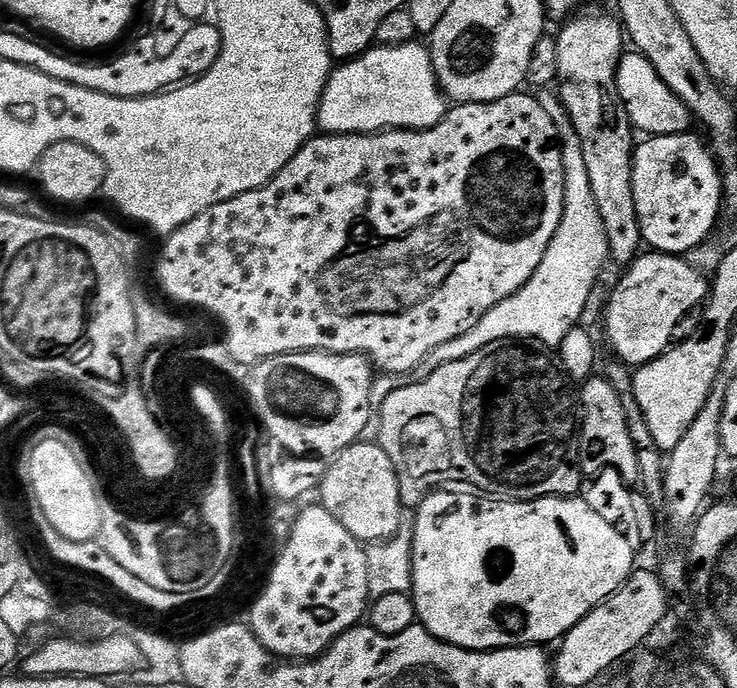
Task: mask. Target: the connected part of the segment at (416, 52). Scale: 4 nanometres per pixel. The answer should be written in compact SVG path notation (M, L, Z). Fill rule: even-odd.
M420 42L411 44L385 44L373 46L356 59L333 67L328 77L324 93L320 99L318 124L325 133L362 134L387 132L393 128L432 128L441 120L446 111L446 97L436 80L436 71L432 65L432 53Z

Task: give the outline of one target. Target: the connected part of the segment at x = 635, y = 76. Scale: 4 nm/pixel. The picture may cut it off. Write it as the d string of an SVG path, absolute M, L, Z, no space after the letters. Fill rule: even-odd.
M635 50L625 51L620 57L620 97L626 106L626 114L632 119L633 129L637 133L644 132L645 137L650 136L682 136L693 127L694 117L691 110L662 82L658 70Z

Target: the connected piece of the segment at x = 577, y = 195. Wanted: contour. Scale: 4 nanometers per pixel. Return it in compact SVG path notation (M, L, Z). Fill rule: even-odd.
M544 90L539 93L538 99L542 110L554 118L554 126L558 126L558 134L562 137L562 147L564 150L564 209L562 210L562 222L558 222L558 230L530 282L522 286L510 298L498 302L489 312L484 315L482 322L478 326L466 330L454 342L446 342L438 346L437 350L432 351L420 364L418 372L421 377L428 376L434 370L438 370L442 365L448 365L455 360L466 358L482 346L493 344L499 340L541 340L542 343L549 346L558 346L562 338L570 329L577 327L581 323L580 315L588 308L588 299L592 296L592 291L596 288L596 283L600 280L600 271L604 268L604 263L609 263L610 255L608 253L608 242L606 240L606 230L602 224L602 218L598 212L598 206L594 200L594 190L590 190L590 178L586 175L586 158L582 158L582 146L574 126L570 122L570 114L564 109L563 102L559 95L552 90Z

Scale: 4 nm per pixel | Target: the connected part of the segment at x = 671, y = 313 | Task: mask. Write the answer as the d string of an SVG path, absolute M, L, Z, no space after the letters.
M655 250L637 256L625 272L628 273L617 282L608 300L608 313L604 316L608 344L616 351L615 359L623 364L649 364L672 347L680 323L709 299L710 280L704 272L690 266L683 255Z

